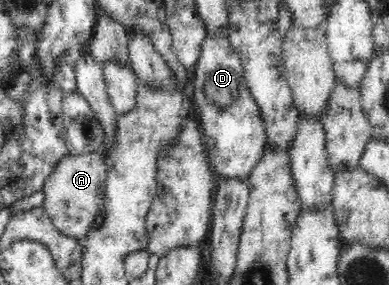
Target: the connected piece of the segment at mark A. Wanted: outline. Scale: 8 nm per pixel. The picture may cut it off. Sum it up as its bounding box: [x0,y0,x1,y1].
[42,146,107,239]

